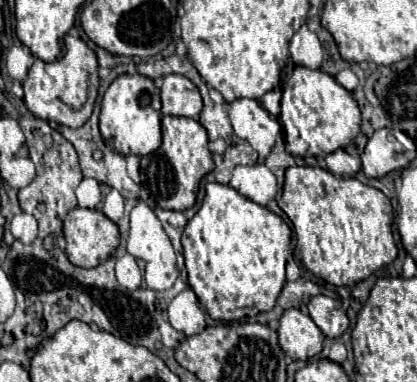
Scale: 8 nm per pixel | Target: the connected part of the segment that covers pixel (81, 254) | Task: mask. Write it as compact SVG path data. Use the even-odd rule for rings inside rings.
M74 207L64 219L64 239L66 239L66 255L76 267L96 267L104 263L118 247L118 227L112 223L102 211Z

